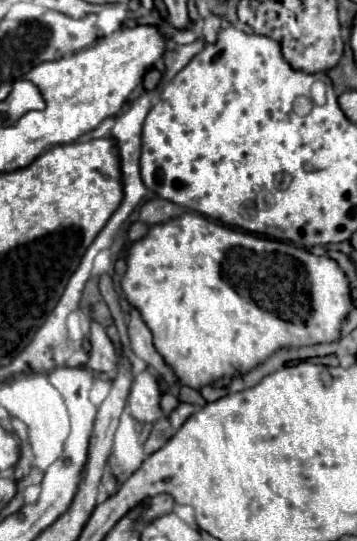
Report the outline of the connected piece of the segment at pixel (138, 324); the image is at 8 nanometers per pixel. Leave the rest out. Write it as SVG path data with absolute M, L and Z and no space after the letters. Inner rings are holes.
M132 308L132 312L130 312L128 336L130 336L130 348L132 348L132 352L138 358L142 358L148 366L152 366L168 384L174 384L176 382L176 374L164 362L164 358L156 352L156 348L152 344L152 334L150 334L148 326L142 322L142 318L140 318L140 314L138 314L136 308Z

